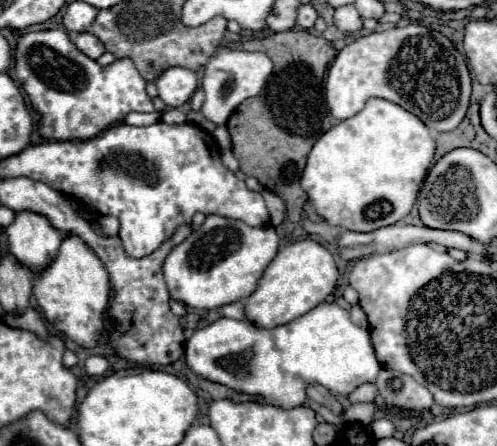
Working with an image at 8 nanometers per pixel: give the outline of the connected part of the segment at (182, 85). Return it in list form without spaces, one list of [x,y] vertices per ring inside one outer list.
[[[171,67],[159,77],[157,89],[167,107],[183,107],[197,89],[197,75],[185,67]]]

